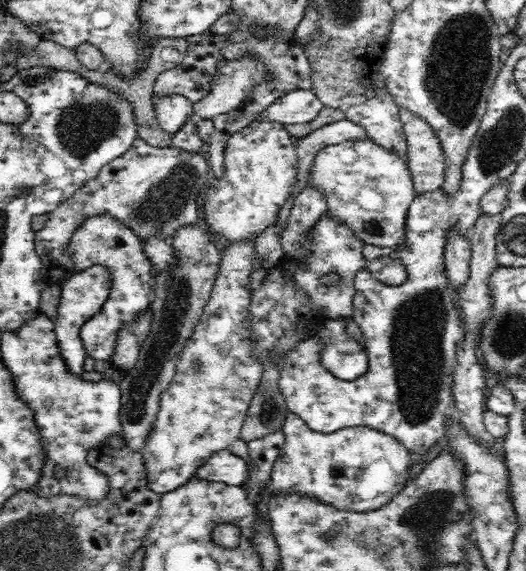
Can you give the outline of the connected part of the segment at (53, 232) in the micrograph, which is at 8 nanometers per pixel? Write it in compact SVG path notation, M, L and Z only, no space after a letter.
M137 136L122 156L104 165L96 178L85 182L80 190L59 204L49 213L44 227L35 232L34 242L42 263L43 282L60 283L74 274L76 265L69 251L70 237L86 217L112 215L142 240L158 233L168 240L181 226L201 221L198 206L212 178L209 162L202 154L172 146L156 148Z

